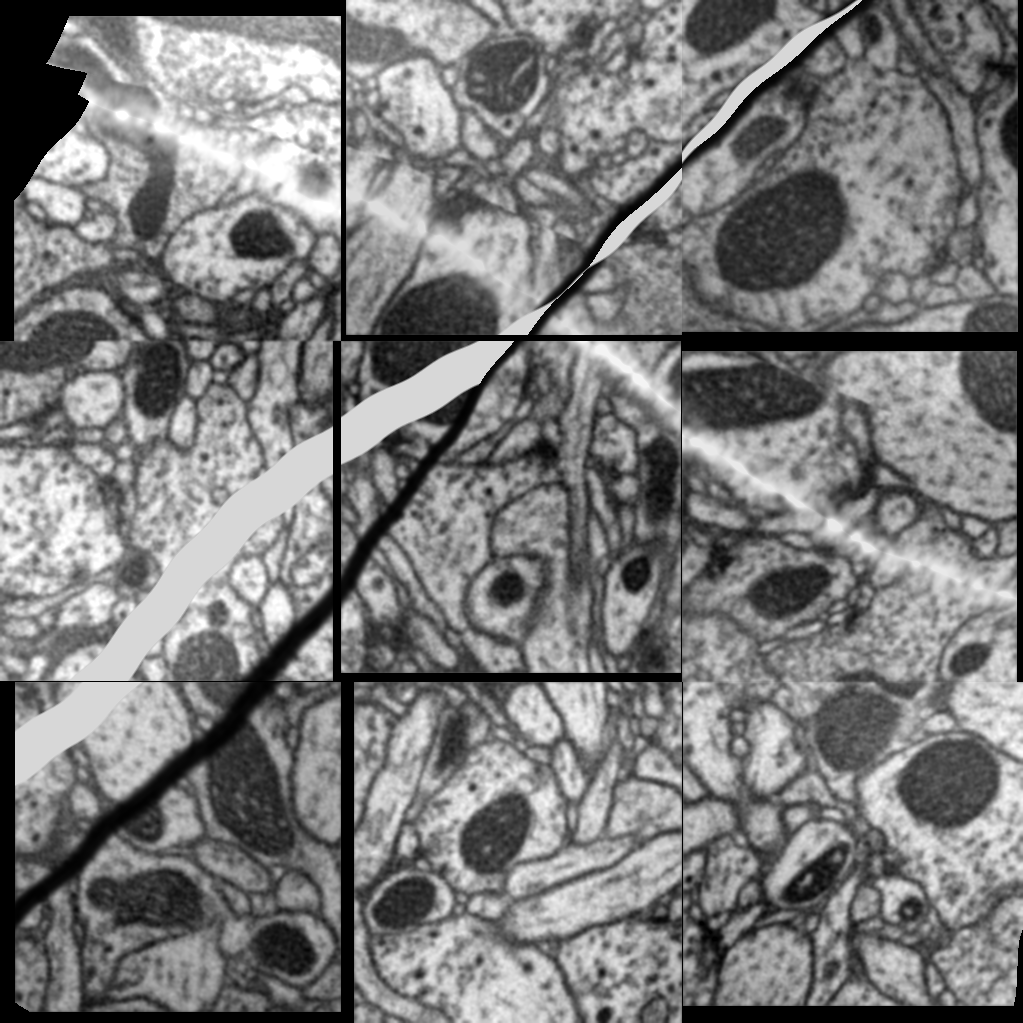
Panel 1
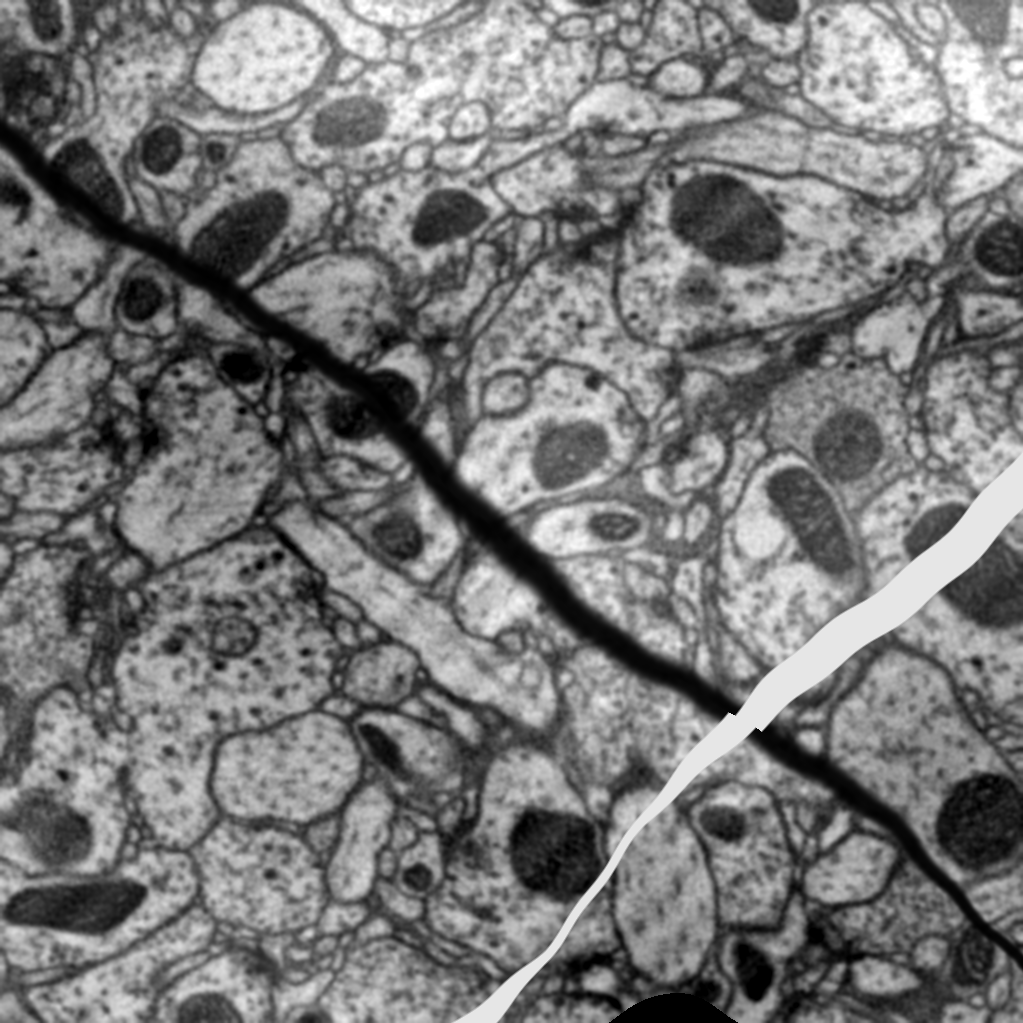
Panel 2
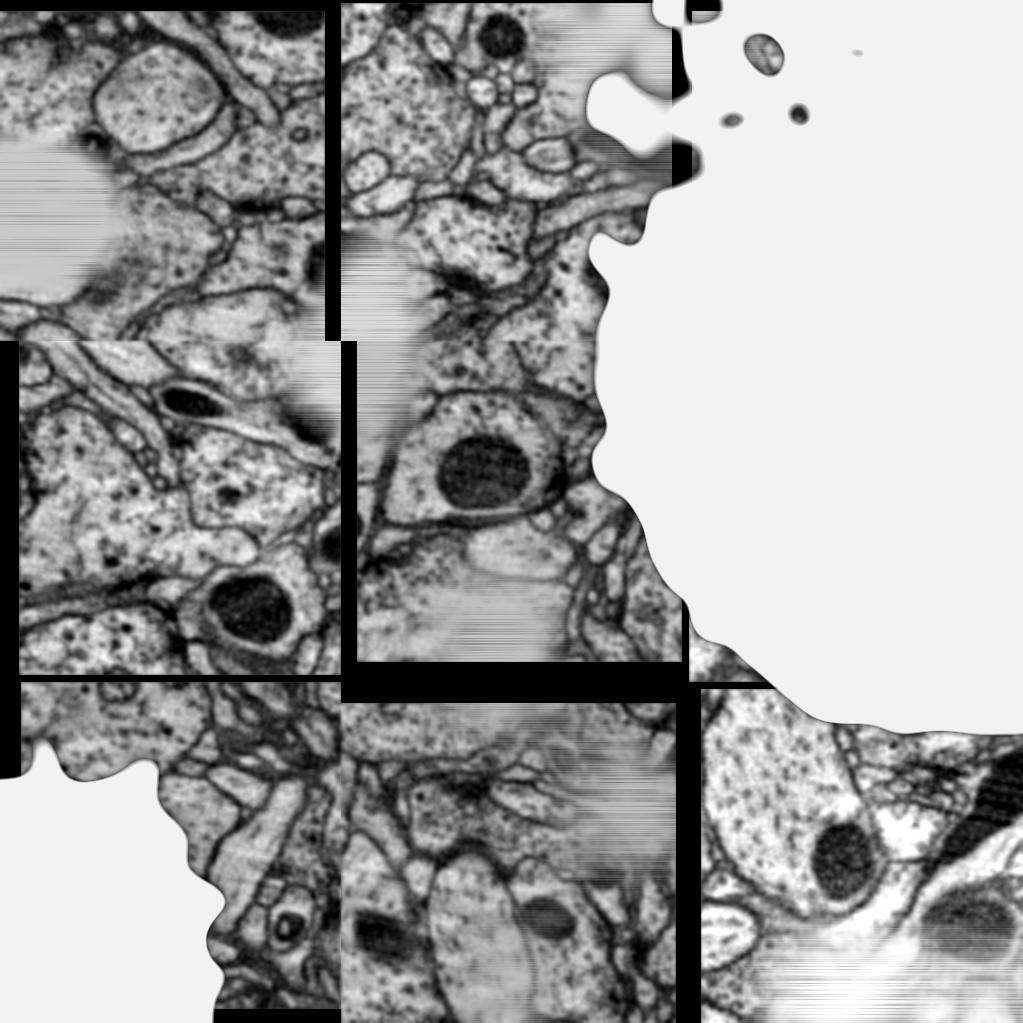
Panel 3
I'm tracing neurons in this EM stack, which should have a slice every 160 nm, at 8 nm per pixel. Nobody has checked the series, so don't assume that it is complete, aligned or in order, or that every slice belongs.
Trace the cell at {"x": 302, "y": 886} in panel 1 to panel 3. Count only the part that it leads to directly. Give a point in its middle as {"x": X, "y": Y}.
{"x": 15, "y": 316}

